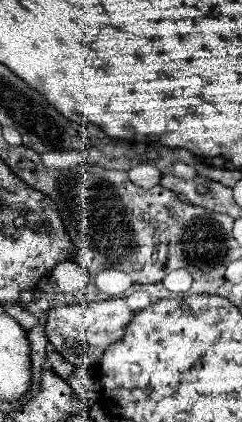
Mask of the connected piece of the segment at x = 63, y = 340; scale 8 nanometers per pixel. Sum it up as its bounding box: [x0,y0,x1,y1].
[45,298,133,368]

